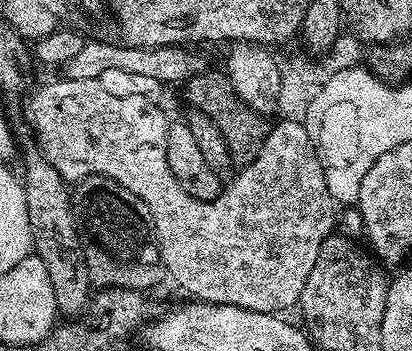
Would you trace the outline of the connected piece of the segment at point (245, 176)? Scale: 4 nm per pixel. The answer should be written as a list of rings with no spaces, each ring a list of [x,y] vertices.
[[[58,78],[51,80],[48,84],[43,84],[27,100],[27,116],[31,119],[30,131],[33,133],[45,159],[50,162],[61,174],[61,178],[68,182],[78,182],[84,180],[86,176],[108,176],[113,178],[125,190],[137,194],[149,206],[151,220],[159,220],[159,230],[155,233],[155,239],[159,241],[161,253],[161,263],[168,277],[172,276],[185,291],[188,297],[204,304],[228,304],[237,306],[245,310],[254,312],[269,312],[272,314],[286,313],[286,308],[294,309],[301,298],[301,290],[305,290],[305,278],[309,278],[309,270],[313,270],[313,262],[317,262],[317,254],[321,254],[321,242],[325,242],[327,236],[332,235],[337,228],[337,205],[329,194],[329,186],[325,186],[325,174],[321,162],[317,158],[317,150],[307,133],[306,123],[295,120],[283,120],[279,125],[272,127],[268,131],[265,142],[261,146],[261,154],[253,162],[242,165],[239,172],[230,181],[226,181],[225,187],[215,200],[198,200],[185,190],[181,190],[181,182],[173,178],[173,170],[169,170],[169,158],[165,150],[165,138],[167,137],[167,126],[169,116],[166,116],[158,107],[154,100],[146,100],[144,96],[134,96],[133,98],[117,98],[117,94],[109,94],[106,90],[101,90],[98,80],[69,80]]]

